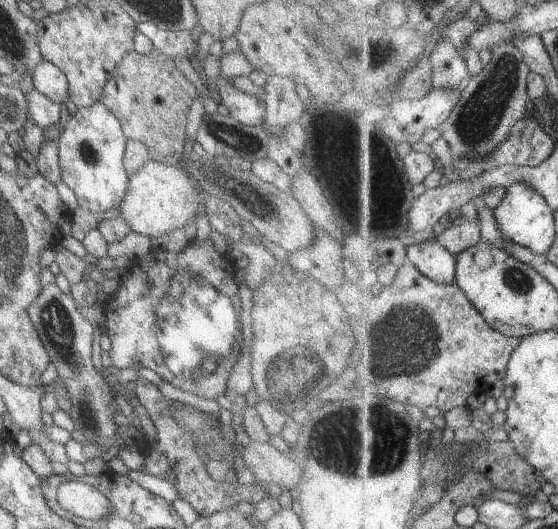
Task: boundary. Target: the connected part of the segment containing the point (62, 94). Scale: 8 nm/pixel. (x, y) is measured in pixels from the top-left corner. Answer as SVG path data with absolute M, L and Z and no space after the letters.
M41 61L30 75L33 87L52 102L67 102L68 85L66 75L53 64Z

